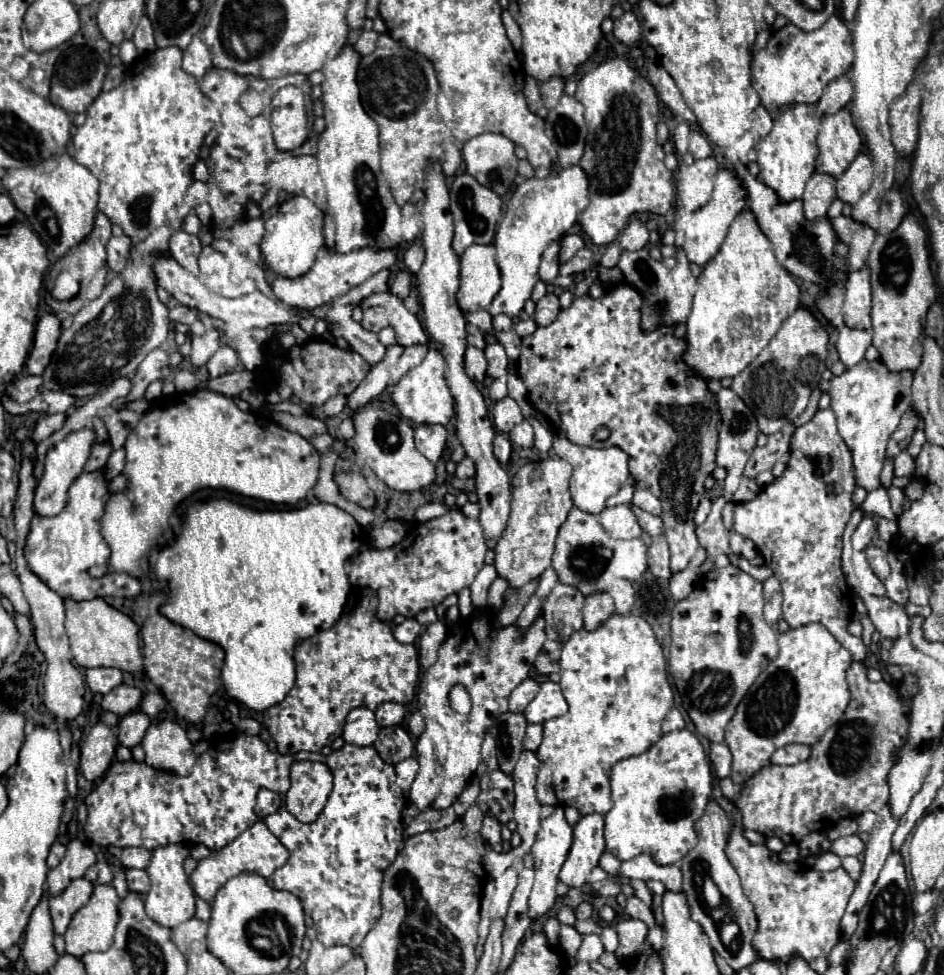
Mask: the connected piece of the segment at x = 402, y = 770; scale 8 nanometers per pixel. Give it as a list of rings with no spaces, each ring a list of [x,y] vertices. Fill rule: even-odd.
[[[344,744],[340,750],[332,752],[330,756],[324,756],[324,764],[334,774],[334,790],[328,796],[328,802],[314,824],[302,824],[298,820],[290,820],[290,814],[284,808],[279,808],[262,818],[268,830],[290,850],[292,856],[288,858],[290,868],[278,868],[270,876],[268,884],[276,890],[286,890],[298,896],[298,900],[304,906],[304,912],[314,920],[314,926],[318,930],[318,940],[324,946],[346,944],[356,950],[362,944],[364,936],[380,918],[380,884],[384,870],[392,864],[402,844],[404,826],[400,818],[408,802],[410,784],[414,782],[414,776],[418,772],[418,762],[412,756],[400,762],[398,768],[394,768],[382,762],[374,746],[358,748]]]

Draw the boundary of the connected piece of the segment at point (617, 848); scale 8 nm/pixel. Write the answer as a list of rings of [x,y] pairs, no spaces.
[[[674,730],[664,734],[652,748],[640,756],[632,756],[614,764],[610,772],[612,810],[604,816],[606,850],[618,860],[630,860],[638,854],[650,854],[658,864],[676,864],[698,842],[694,822],[704,814],[712,793],[710,760],[700,740],[690,730]]]

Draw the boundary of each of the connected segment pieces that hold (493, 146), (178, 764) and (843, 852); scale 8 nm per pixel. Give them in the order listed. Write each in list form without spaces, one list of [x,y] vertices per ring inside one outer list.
[[[474,136],[464,144],[462,158],[466,162],[466,172],[498,196],[504,196],[514,184],[518,158],[514,156],[514,142],[506,136]]]
[[[162,720],[154,722],[142,740],[142,748],[146,752],[144,762],[148,766],[160,768],[160,770],[170,770],[174,774],[188,774],[190,768],[184,762],[184,754],[192,750],[192,744],[186,736],[186,730],[172,722],[172,720]]]
[[[842,836],[830,844],[830,852],[838,856],[860,856],[864,852],[864,842],[860,836]]]

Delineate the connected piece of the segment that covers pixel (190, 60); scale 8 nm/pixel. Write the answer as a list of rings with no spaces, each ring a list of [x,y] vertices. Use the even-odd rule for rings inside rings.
[[[194,36],[190,46],[184,50],[182,68],[184,68],[184,72],[188,72],[194,78],[202,78],[212,68],[210,50],[204,46],[204,42],[198,36]]]

